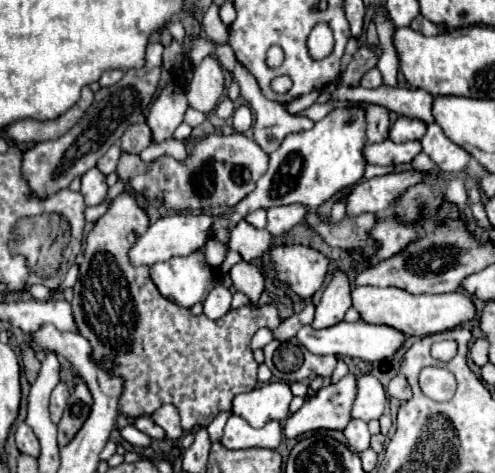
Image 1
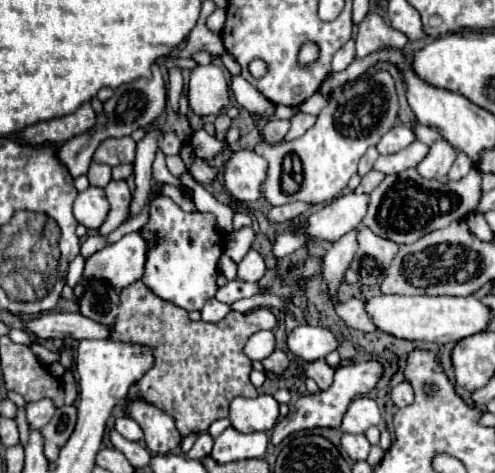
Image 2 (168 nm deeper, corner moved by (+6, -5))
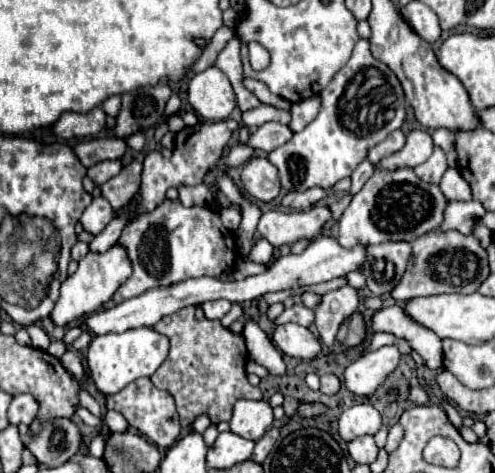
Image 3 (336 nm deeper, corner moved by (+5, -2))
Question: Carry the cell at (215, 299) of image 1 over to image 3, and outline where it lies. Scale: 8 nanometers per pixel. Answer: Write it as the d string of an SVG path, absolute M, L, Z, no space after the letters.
M227 300L205 302L205 304L203 304L203 310L205 310L205 316L207 316L207 318L217 318L217 320L221 320L221 318L231 310L231 302L227 302Z

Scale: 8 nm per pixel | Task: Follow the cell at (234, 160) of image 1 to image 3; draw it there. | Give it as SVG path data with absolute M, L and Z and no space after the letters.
M263 156L251 158L241 172L241 180L247 192L263 202L271 202L281 194L281 182L277 168Z

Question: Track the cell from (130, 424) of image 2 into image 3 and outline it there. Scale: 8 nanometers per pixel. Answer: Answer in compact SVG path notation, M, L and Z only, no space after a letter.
M107 410L107 414L103 416L103 422L111 432L125 432L127 430L127 420L115 410Z

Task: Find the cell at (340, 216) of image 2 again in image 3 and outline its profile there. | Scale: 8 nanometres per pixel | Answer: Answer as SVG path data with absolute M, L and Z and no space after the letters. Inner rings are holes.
M313 206L303 212L285 212L285 214L277 210L271 210L271 212L273 212L273 222L271 218L267 218L269 214L265 214L259 226L265 232L265 236L269 238L273 236L271 244L275 244L277 248L283 244L293 244L299 238L309 238L309 240L315 238L317 234L321 234L323 224L331 218L329 208L321 208L321 206ZM265 224L271 224L273 230L263 228Z

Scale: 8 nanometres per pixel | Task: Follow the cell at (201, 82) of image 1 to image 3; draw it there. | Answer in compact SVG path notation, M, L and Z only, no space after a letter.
M211 66L191 78L189 102L205 120L225 120L237 104L229 78L217 66Z

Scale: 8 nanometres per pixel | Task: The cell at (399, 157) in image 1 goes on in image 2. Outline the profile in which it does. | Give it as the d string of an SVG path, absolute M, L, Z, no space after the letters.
M414 141L410 147L398 151L398 153L392 153L392 155L380 155L374 163L374 169L376 171L382 171L386 175L392 175L392 173L402 173L410 167L416 167L428 153L428 145L424 145L422 141Z

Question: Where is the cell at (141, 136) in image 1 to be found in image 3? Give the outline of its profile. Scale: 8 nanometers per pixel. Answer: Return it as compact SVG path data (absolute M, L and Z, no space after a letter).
M93 138L71 146L71 150L85 168L103 160L119 160L125 154L125 148L127 144L119 138Z

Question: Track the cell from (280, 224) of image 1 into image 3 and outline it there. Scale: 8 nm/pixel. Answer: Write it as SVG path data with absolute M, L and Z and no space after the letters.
M315 186L315 188L309 188L305 192L287 192L283 196L283 206L285 208L293 208L293 210L307 210L311 208L317 200L325 198L327 196L327 190Z

